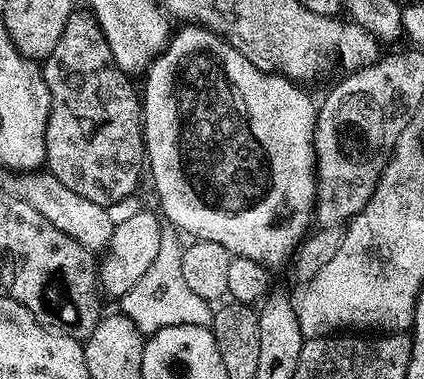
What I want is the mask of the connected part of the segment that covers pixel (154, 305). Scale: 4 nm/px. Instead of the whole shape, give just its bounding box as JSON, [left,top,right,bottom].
[118,232,213,334]

